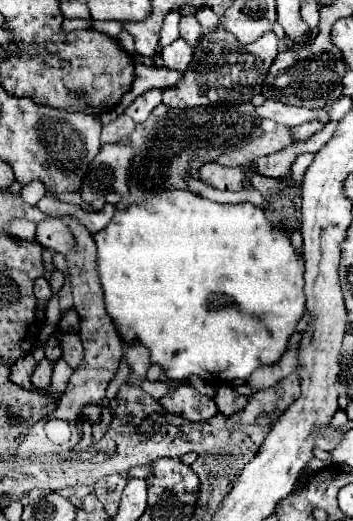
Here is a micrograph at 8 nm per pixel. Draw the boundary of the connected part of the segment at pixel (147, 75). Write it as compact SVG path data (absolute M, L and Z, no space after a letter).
M135 60L135 80L131 90L121 98L121 102L117 104L117 112L121 114L139 94L151 90L151 88L169 88L179 84L183 78L183 72L171 70L171 68L147 68L145 64L141 64L139 60Z

